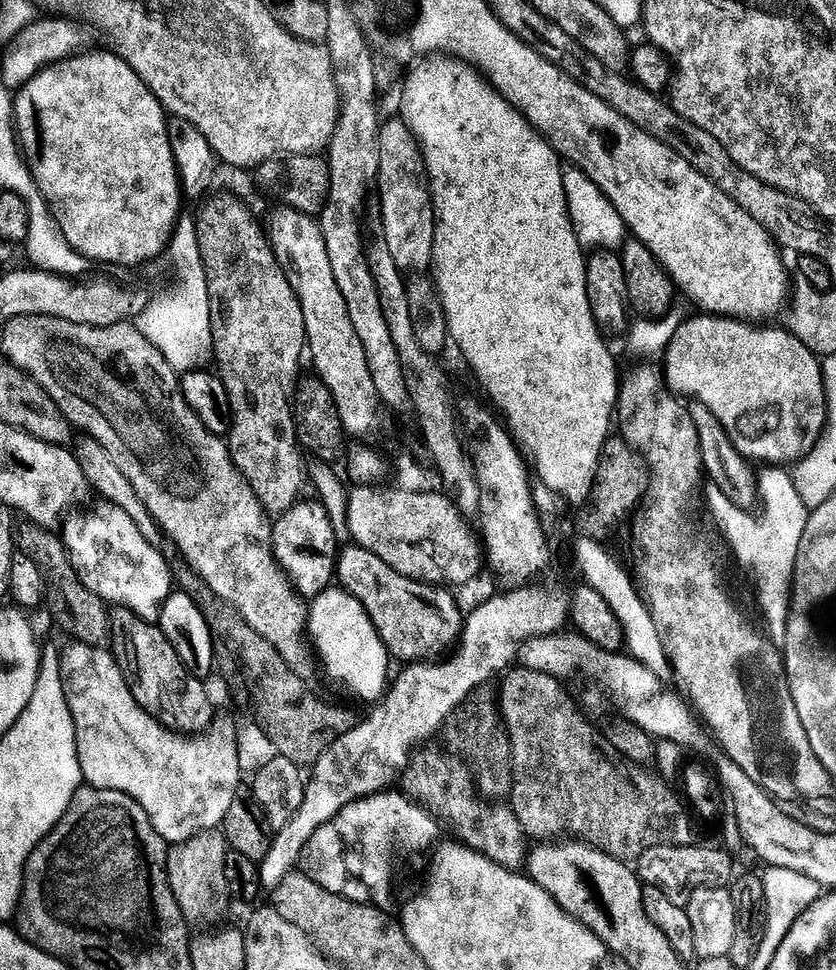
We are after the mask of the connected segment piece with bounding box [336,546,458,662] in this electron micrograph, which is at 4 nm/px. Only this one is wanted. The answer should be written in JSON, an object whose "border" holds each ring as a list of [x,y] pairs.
{"border":[[[348,546],[341,551],[336,565],[336,578],[341,587],[362,603],[376,633],[393,659],[412,662],[419,659],[421,653],[444,652],[452,643],[452,647],[457,643],[458,628],[440,614],[441,609],[406,587],[392,584],[397,583],[396,573],[364,548]]]}

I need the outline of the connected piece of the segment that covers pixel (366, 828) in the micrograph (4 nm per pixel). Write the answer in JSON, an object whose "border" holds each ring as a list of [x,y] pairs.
{"border":[[[382,790],[375,795],[348,804],[336,819],[336,825],[343,841],[349,847],[358,847],[362,854],[365,868],[360,880],[363,887],[369,890],[373,905],[384,912],[390,911],[392,906],[392,884],[398,866],[404,865],[406,860],[416,860],[424,853],[427,855],[439,841],[441,828],[439,821],[427,809],[420,807],[405,793],[398,790],[397,792],[388,791]]]}

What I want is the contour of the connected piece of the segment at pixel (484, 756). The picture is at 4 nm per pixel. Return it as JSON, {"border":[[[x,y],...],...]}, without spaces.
{"border":[[[483,686],[468,696],[450,717],[450,727],[448,732],[448,740],[453,744],[451,747],[470,765],[471,771],[474,773],[476,787],[481,797],[496,800],[492,802],[500,802],[500,800],[509,795],[512,790],[512,772],[511,772],[511,742],[508,732],[501,716],[500,701],[498,692],[495,687]]]}

